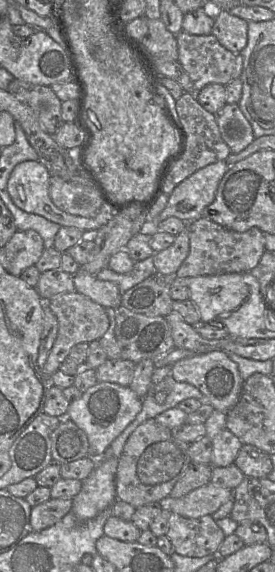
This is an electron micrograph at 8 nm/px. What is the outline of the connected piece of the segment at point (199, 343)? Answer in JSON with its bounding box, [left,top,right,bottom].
[165,310,224,354]

